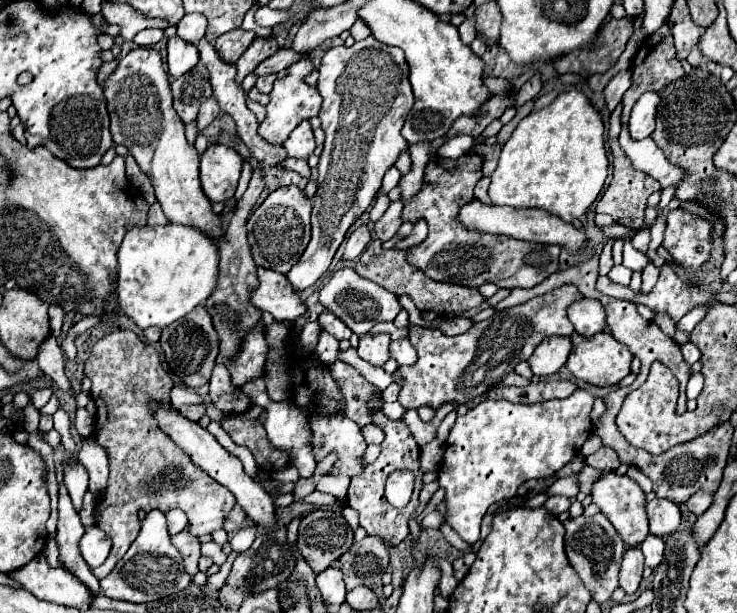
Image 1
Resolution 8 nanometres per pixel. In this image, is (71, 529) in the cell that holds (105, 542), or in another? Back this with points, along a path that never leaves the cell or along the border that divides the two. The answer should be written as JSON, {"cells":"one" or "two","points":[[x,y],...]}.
{"cells":"two","points":[[85,530],[85,534],[83,535],[83,538],[80,540],[80,550],[83,559],[85,559],[87,565],[89,565],[89,567],[92,570]]}

